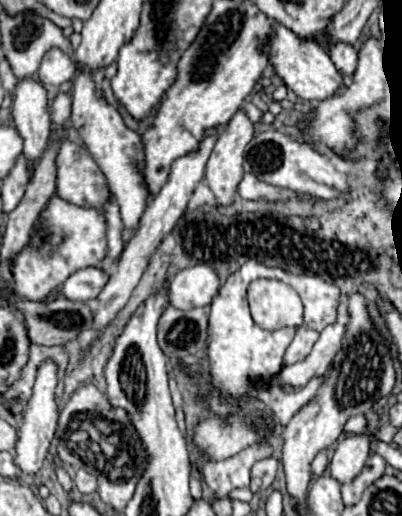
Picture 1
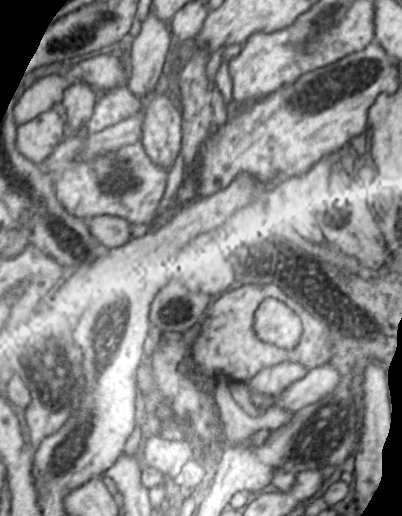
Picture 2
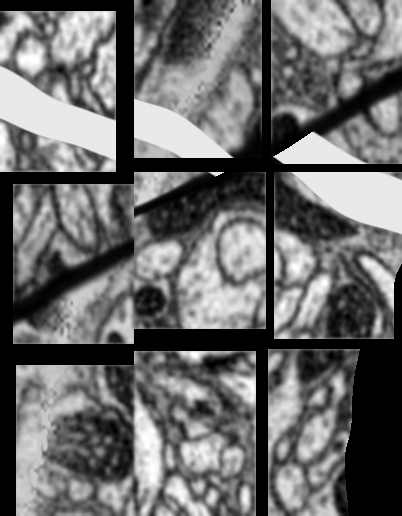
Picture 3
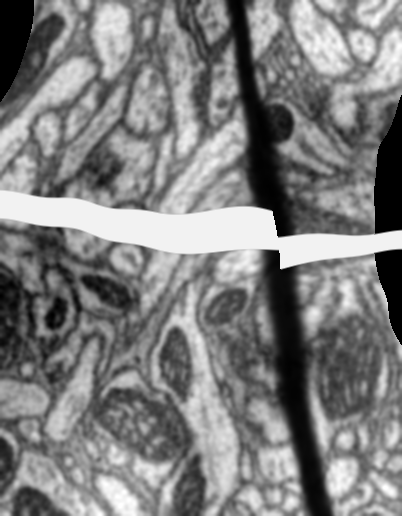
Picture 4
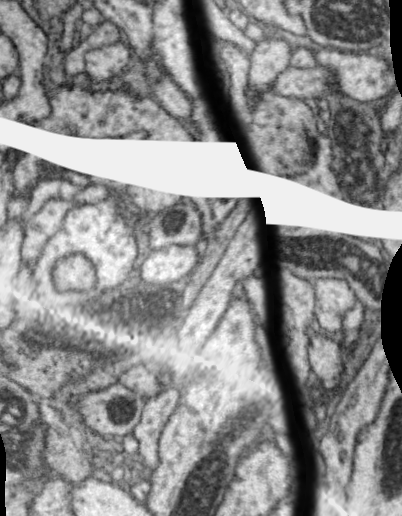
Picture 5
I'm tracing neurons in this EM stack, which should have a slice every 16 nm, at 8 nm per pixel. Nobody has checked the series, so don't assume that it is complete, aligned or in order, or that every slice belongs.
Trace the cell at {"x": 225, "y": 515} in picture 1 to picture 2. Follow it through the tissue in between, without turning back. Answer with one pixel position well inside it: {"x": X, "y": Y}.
{"x": 151, "y": 478}

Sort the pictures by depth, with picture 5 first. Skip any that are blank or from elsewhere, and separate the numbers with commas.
5, 2, 3, 4, 1

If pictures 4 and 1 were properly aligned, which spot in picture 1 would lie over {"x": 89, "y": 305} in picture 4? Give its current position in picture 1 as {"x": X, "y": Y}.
{"x": 39, "y": 337}

